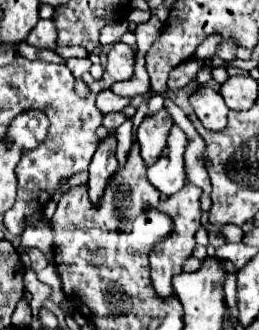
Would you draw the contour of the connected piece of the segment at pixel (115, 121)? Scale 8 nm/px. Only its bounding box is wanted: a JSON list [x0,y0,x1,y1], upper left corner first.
[102,112,128,129]

